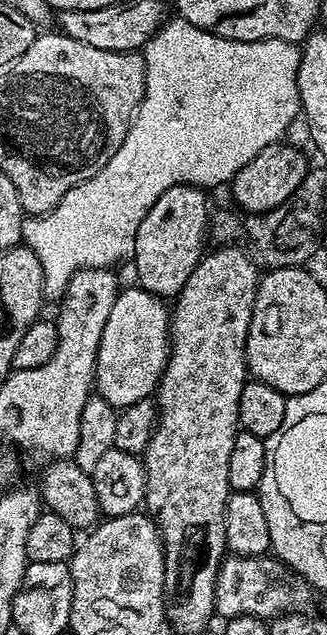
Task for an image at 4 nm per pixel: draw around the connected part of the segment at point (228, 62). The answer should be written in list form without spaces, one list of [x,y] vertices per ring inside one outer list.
[[[170,19],[152,35],[152,39],[141,50],[141,54],[146,64],[146,90],[142,96],[142,101],[138,104],[138,111],[134,114],[134,120],[130,122],[130,130],[126,132],[124,143],[120,143],[116,155],[112,155],[112,159],[108,159],[108,163],[104,163],[104,167],[100,167],[100,171],[96,171],[96,175],[92,175],[92,179],[84,179],[84,183],[72,187],[72,191],[68,191],[68,195],[64,195],[64,199],[60,199],[60,203],[56,207],[52,207],[46,213],[26,215],[22,218],[22,240],[26,248],[31,249],[36,255],[36,259],[40,259],[43,298],[60,299],[66,290],[66,284],[70,281],[70,276],[79,273],[81,269],[108,269],[117,266],[117,261],[122,261],[125,257],[127,260],[133,254],[136,231],[140,227],[144,215],[148,215],[152,203],[156,203],[156,199],[160,199],[160,195],[164,195],[164,191],[177,185],[207,187],[206,185],[223,184],[222,186],[225,186],[234,180],[236,174],[248,162],[256,159],[256,155],[260,155],[260,151],[264,151],[264,147],[281,142],[285,138],[282,136],[285,135],[286,128],[293,123],[294,116],[296,118],[299,116],[300,106],[296,75],[302,54],[295,42],[281,41],[280,39],[233,41],[232,39],[217,37],[214,33],[204,31],[187,21]]]

